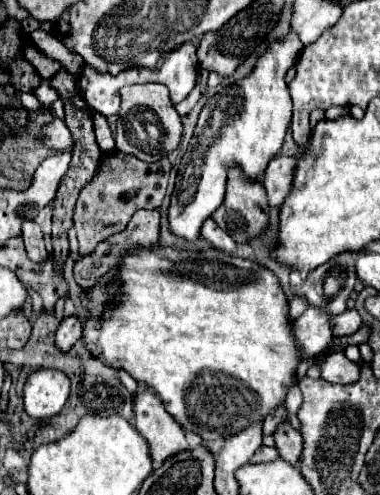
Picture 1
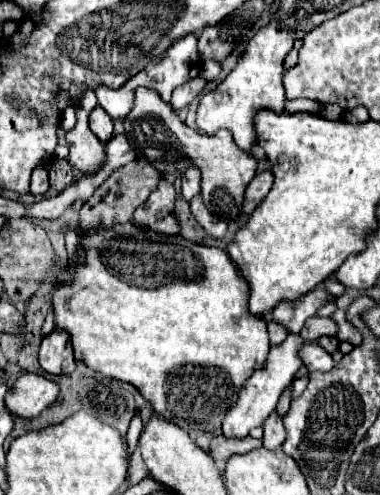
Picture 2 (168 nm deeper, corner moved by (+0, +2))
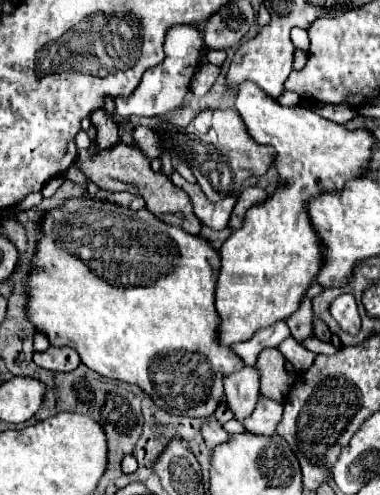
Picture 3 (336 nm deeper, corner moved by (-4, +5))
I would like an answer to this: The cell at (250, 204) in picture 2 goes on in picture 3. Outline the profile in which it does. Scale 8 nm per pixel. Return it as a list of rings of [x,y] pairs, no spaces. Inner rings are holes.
[[[248,187],[248,189],[244,189],[244,191],[240,193],[236,205],[234,205],[234,211],[232,211],[232,217],[230,217],[230,227],[232,227],[232,229],[242,227],[244,217],[246,217],[246,211],[248,211],[252,205],[256,205],[256,203],[266,201],[266,197],[268,197],[268,193],[266,193],[266,189],[262,189],[262,187]]]

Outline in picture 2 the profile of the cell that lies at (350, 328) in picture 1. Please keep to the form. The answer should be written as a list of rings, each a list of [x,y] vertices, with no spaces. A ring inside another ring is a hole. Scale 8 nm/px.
[[[314,316],[314,318],[306,320],[300,334],[306,342],[314,342],[320,336],[334,336],[334,332],[336,332],[336,324],[330,318],[316,318]]]

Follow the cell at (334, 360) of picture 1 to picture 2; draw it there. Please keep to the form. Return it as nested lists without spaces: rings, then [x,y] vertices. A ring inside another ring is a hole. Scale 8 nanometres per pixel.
[[[312,342],[302,346],[302,364],[308,368],[308,372],[316,372],[316,370],[328,372],[332,370],[334,360],[324,348],[318,346],[318,342]]]

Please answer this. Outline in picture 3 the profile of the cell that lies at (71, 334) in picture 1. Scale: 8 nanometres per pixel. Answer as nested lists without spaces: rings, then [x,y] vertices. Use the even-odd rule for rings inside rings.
[[[48,347],[42,353],[34,353],[34,363],[50,371],[74,371],[80,365],[80,357],[70,347]]]

